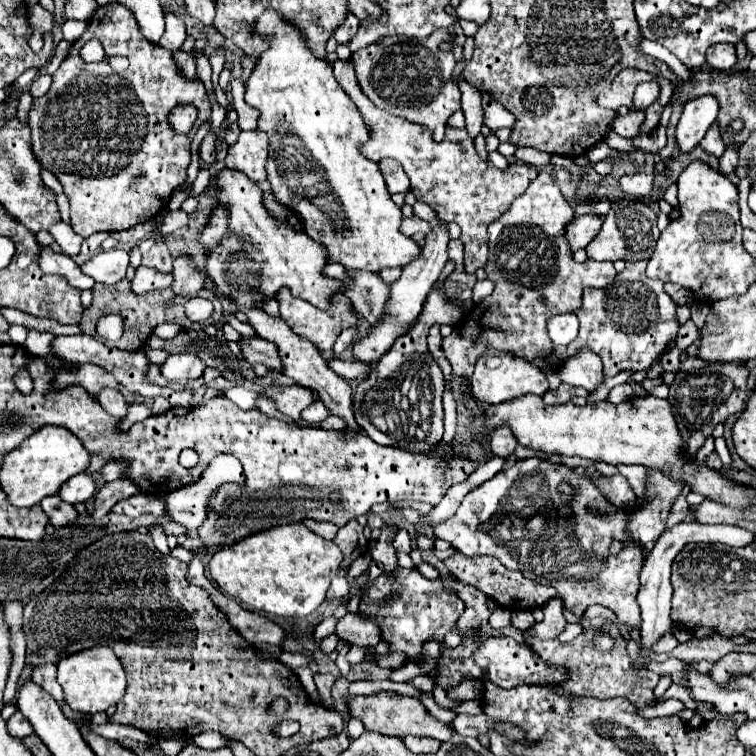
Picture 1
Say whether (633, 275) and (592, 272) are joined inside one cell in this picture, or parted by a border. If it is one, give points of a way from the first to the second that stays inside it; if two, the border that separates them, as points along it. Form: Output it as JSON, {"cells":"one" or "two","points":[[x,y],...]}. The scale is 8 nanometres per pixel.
{"cells":"two","points":[[575,314],[582,305],[582,294],[586,288],[606,287],[615,280],[615,277],[618,274]]}

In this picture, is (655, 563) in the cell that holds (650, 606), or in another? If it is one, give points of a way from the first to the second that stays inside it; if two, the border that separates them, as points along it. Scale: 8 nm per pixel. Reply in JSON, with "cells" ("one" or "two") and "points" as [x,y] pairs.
{"cells":"one","points":[[650,585]]}

